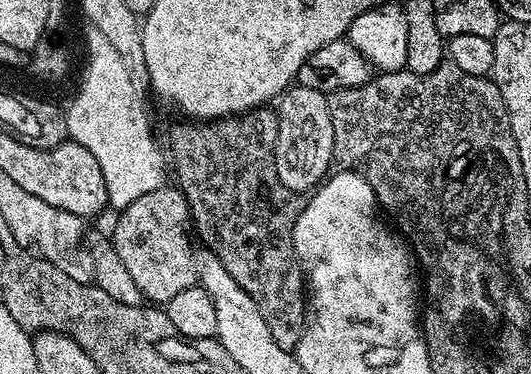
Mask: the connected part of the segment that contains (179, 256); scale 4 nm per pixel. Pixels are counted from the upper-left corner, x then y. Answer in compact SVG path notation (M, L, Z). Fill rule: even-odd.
M168 188L155 189L127 205L110 232L118 259L122 259L126 271L130 271L130 279L138 283L138 291L152 303L166 303L174 299L178 291L193 288L198 281L198 257L192 254L192 241L188 238L192 207L182 190Z

